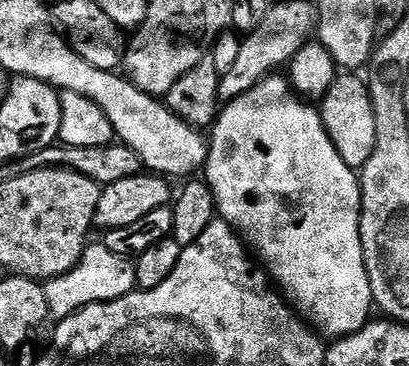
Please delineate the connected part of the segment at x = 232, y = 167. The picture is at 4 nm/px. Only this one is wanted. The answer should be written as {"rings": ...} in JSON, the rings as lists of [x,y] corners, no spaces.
{"rings":[[[258,90],[256,93],[234,102],[228,108],[230,111],[226,113],[225,120],[223,120],[224,115],[220,120],[220,123],[222,122],[221,135],[219,131],[219,138],[215,143],[215,154],[211,160],[211,186],[217,202],[217,218],[220,226],[224,227],[226,231],[233,232],[234,236],[251,252],[252,258],[259,261],[259,266],[266,276],[275,283],[277,279],[278,284],[276,283],[276,286],[278,288],[281,286],[293,298],[294,305],[303,314],[309,315],[310,324],[308,323],[308,326],[326,344],[329,342],[333,343],[332,345],[344,345],[366,331],[371,323],[369,318],[373,315],[373,307],[375,311],[375,300],[367,273],[367,257],[365,256],[363,233],[361,232],[361,184],[354,168],[347,166],[343,161],[339,161],[339,157],[335,157],[335,153],[323,133],[321,122],[312,110],[298,107],[296,103],[290,102],[281,91],[280,93],[277,91],[260,91]]]}

